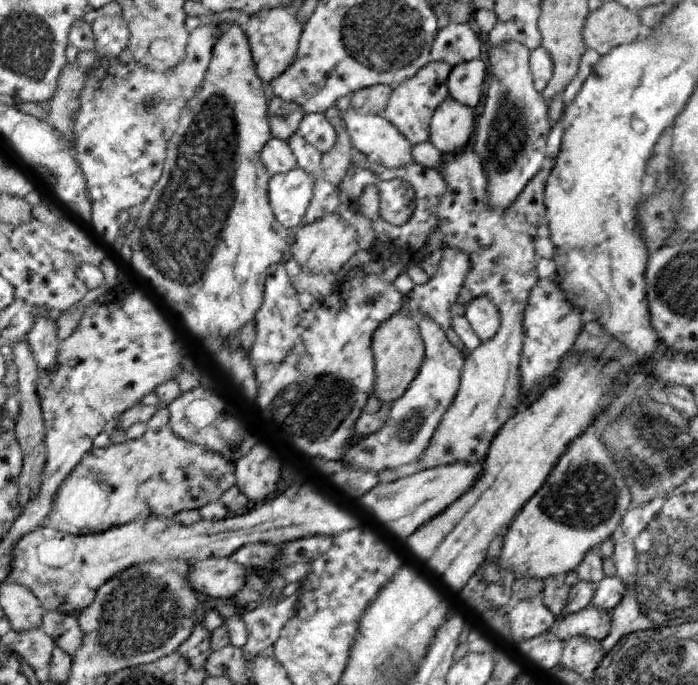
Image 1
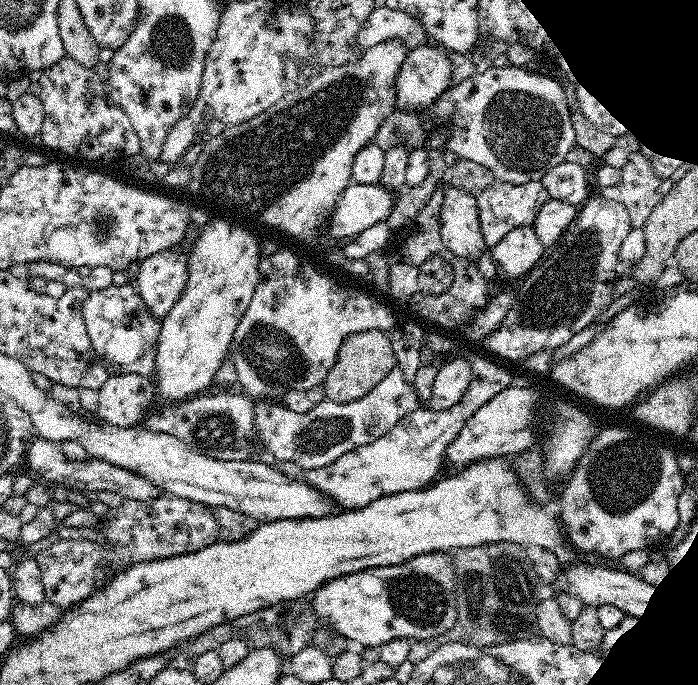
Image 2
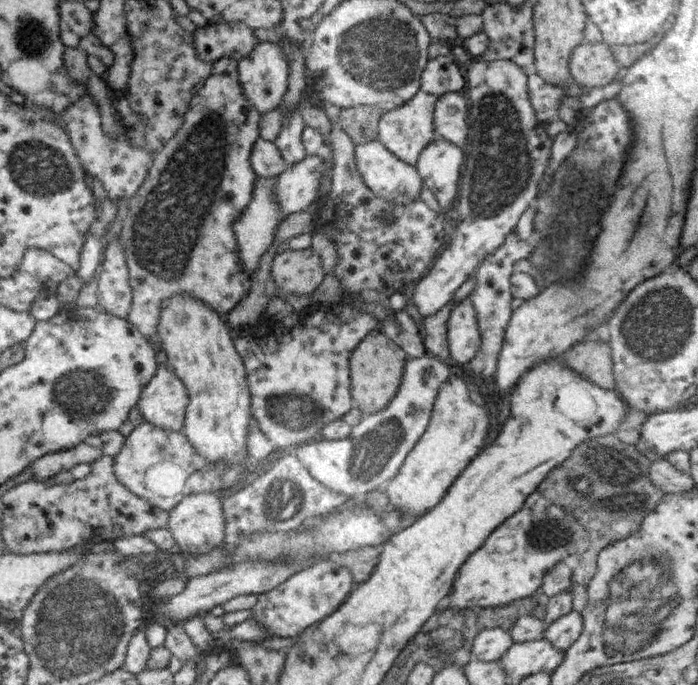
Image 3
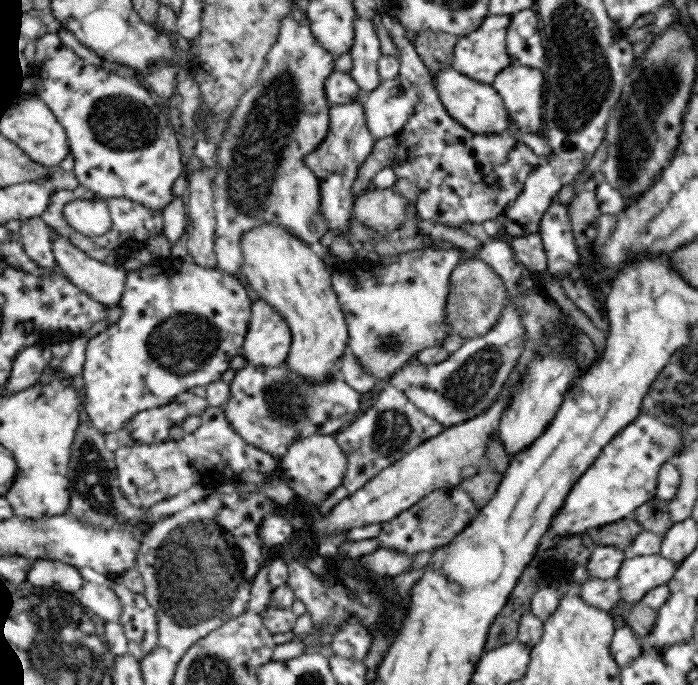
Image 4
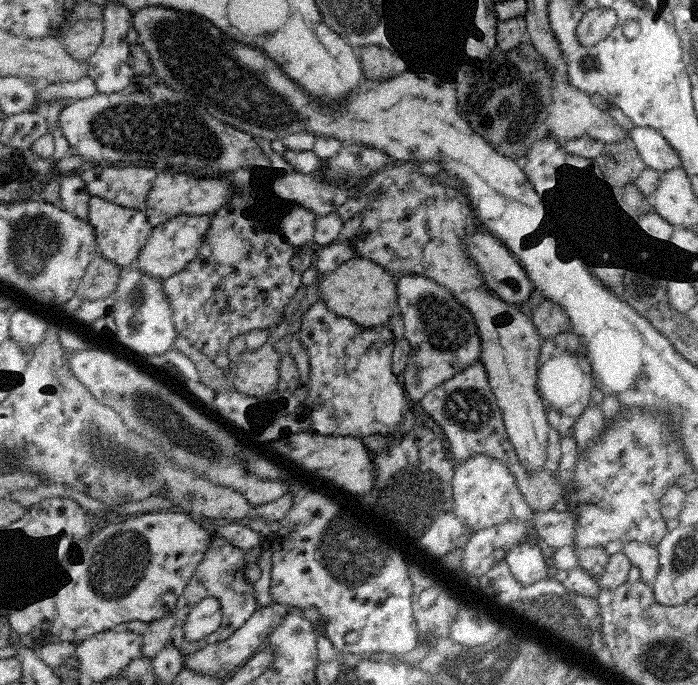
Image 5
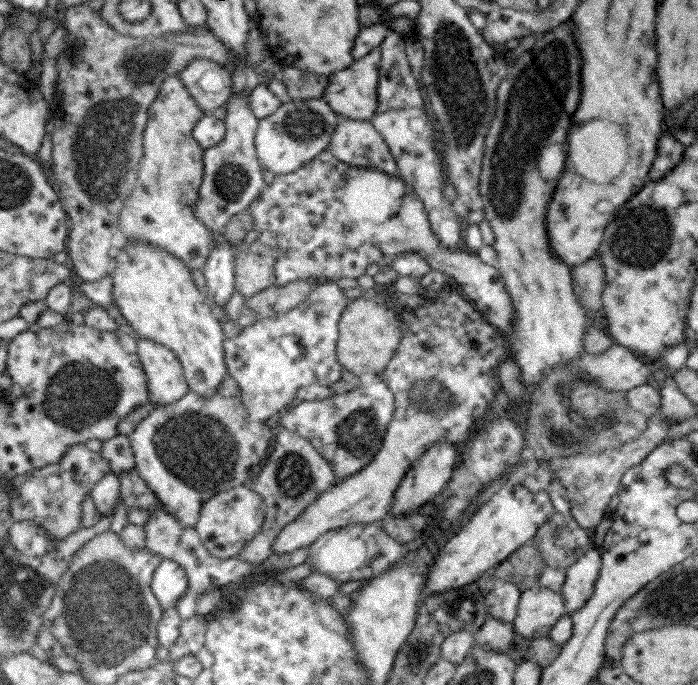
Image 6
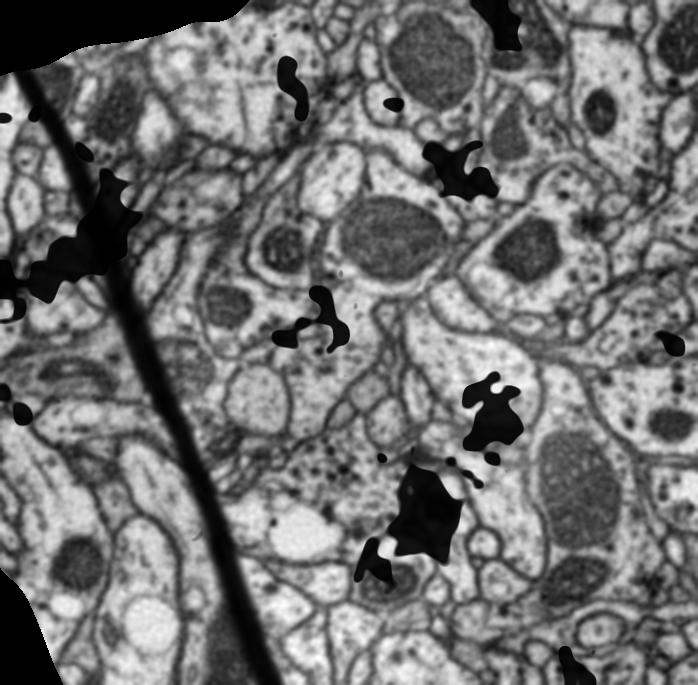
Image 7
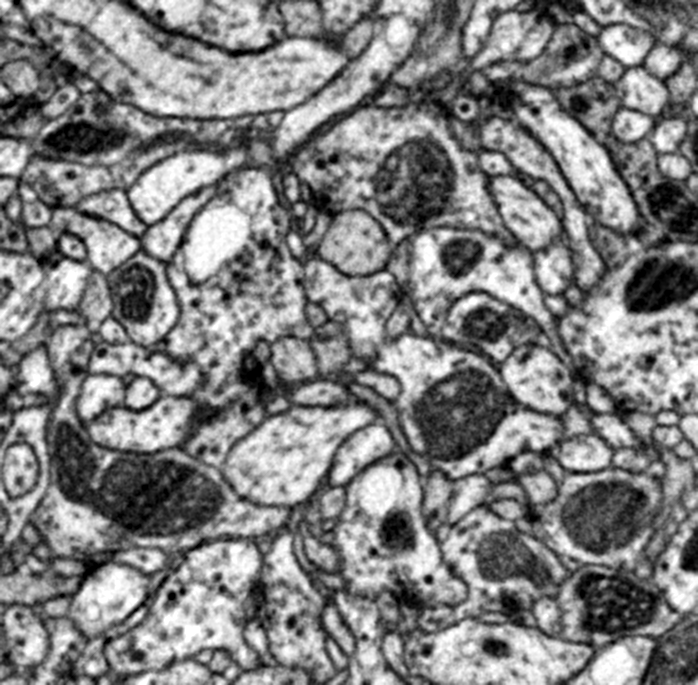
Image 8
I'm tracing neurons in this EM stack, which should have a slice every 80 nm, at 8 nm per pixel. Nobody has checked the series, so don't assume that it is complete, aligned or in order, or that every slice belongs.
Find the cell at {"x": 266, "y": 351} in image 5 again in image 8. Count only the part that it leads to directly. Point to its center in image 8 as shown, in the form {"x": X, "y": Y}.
{"x": 293, "y": 357}

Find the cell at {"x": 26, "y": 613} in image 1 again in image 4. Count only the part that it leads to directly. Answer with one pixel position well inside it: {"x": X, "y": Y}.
{"x": 102, "y": 600}

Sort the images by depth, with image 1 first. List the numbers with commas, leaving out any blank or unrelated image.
1, 2, 3, 4, 5, 6, 7, 8

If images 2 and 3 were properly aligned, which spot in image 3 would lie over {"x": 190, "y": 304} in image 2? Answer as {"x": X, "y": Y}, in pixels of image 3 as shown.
{"x": 198, "y": 411}

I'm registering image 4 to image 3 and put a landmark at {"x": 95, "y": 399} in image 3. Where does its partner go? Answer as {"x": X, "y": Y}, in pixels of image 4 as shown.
{"x": 194, "y": 347}

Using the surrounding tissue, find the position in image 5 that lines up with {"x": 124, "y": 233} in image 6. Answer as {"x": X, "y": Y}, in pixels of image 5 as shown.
{"x": 208, "y": 458}

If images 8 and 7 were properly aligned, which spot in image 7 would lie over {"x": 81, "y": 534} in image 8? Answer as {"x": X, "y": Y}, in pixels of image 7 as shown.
{"x": 641, "y": 545}

